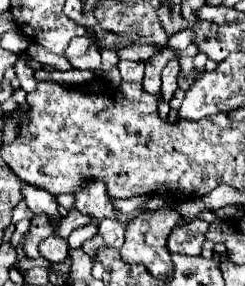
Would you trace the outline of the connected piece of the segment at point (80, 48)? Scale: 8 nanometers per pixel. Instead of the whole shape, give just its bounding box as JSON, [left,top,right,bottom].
[63,36,101,70]

